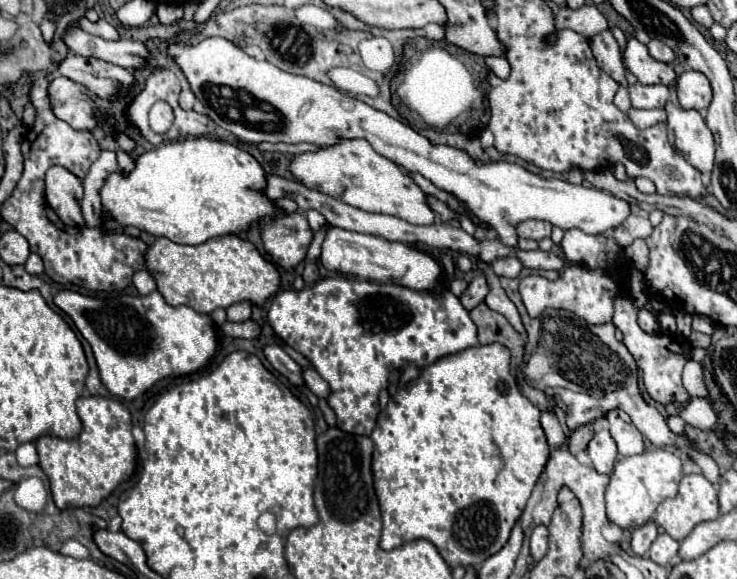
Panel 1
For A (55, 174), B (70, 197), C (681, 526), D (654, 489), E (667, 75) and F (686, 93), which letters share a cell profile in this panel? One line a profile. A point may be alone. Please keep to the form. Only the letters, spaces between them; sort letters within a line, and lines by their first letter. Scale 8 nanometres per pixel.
A B
C
D
E
F

